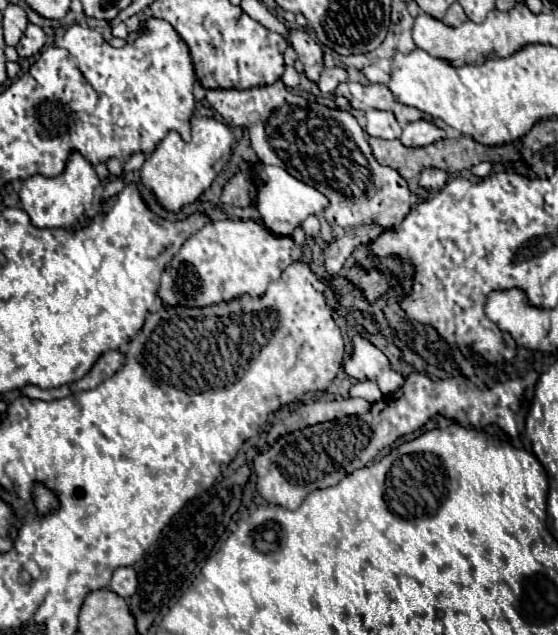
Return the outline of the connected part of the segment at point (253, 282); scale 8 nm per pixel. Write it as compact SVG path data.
M216 220L192 234L182 244L178 254L174 254L174 258L162 272L158 298L162 306L214 306L216 302L232 302L240 298L240 294L262 298L268 284L280 278L282 268L288 268L292 262L298 262L300 256L302 248L296 246L292 238L276 236L264 224L258 224L254 220Z

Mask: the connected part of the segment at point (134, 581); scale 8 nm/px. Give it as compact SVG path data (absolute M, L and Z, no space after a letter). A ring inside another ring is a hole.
M132 566L128 568L118 568L110 580L110 590L114 590L116 594L120 594L122 598L130 598L136 592L138 586L138 578Z

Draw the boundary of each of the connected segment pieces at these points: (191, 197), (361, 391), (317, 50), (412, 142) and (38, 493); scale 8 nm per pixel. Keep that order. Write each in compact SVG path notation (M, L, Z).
M194 116L192 118L192 140L184 142L180 134L170 132L158 144L158 148L146 158L140 170L140 180L150 190L152 198L166 212L176 214L184 206L196 202L210 188L214 178L222 172L224 164L228 162L232 144L234 144L234 134L226 124L218 122L216 118Z
M372 381L357 382L349 390L350 397L360 397L370 402L378 402L384 398L377 384Z
M290 28L290 42L292 42L292 48L298 52L300 62L304 64L306 78L312 82L318 82L320 70L326 68L322 48L304 30L296 30L296 28Z
M418 120L418 122L412 122L412 124L404 126L400 142L404 146L416 148L416 146L428 146L432 142L438 142L438 140L446 138L446 136L448 136L448 132L438 128L430 120Z
M36 484L34 486L34 504L40 514L46 514L48 510L52 510L56 506L56 494L50 492L48 488L44 488L42 484Z

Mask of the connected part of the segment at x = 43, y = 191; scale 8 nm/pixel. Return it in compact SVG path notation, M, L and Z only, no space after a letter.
M78 152L70 154L66 170L56 178L32 176L22 182L20 188L20 204L30 216L36 228L70 228L84 214L94 208L94 190L100 186L100 180L94 172L94 166Z

